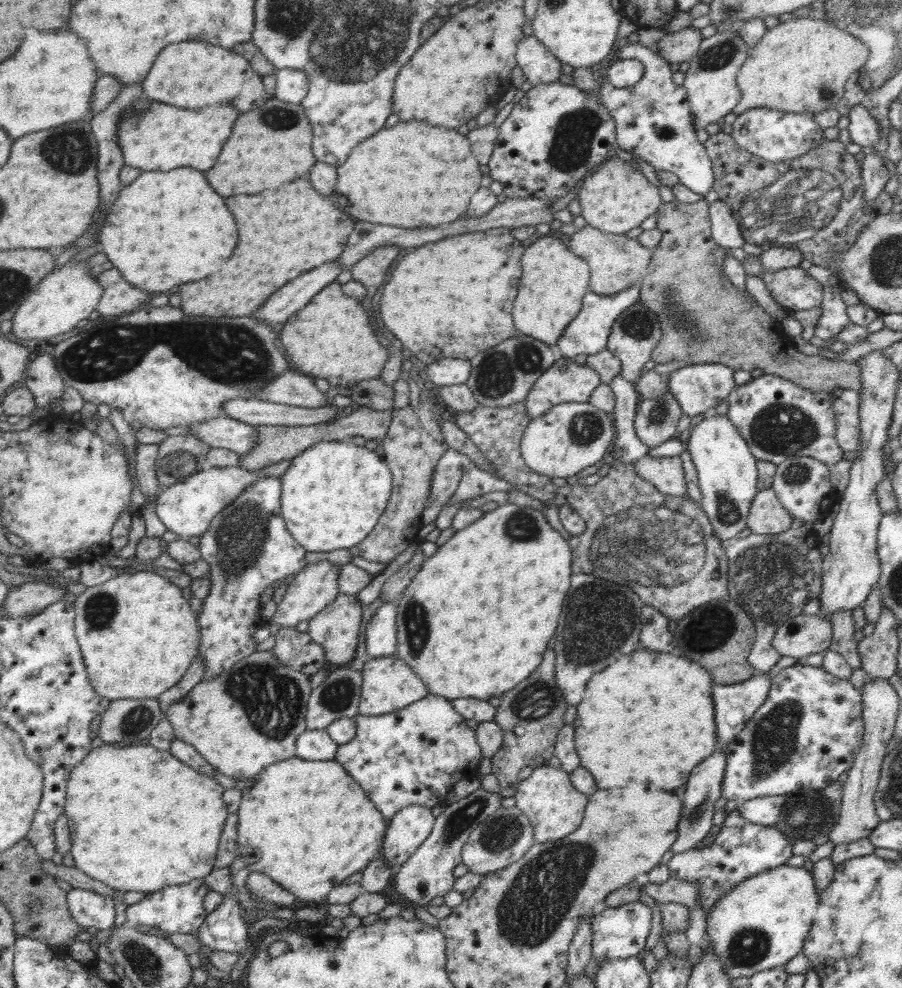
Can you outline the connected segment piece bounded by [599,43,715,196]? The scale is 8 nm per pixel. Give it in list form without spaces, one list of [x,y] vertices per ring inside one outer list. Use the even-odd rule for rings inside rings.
[[[628,44],[620,50],[620,59],[636,59],[644,65],[644,74],[634,86],[618,88],[600,82],[600,98],[614,119],[617,146],[646,162],[654,170],[674,174],[679,183],[701,196],[713,189],[715,177],[705,147],[697,140],[688,93],[684,85],[674,83],[670,62],[650,48]]]

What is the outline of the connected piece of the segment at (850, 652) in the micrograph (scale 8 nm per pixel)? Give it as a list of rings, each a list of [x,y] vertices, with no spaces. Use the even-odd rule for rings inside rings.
[[[840,610],[830,613],[829,620],[833,625],[833,638],[829,650],[838,652],[852,669],[856,669],[862,664],[862,658],[858,651],[859,642],[854,638],[857,630],[852,612],[853,610]]]

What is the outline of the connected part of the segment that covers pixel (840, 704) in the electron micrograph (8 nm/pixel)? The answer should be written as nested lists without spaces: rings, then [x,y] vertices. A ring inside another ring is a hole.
[[[803,661],[782,669],[774,676],[764,704],[727,745],[721,797],[740,803],[796,792],[820,793],[826,786],[836,784],[838,778],[852,768],[860,753],[864,740],[862,712],[861,690],[854,688],[849,680],[837,678],[822,667],[807,665]]]

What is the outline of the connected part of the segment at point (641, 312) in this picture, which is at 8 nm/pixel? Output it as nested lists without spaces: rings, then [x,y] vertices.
[[[639,301],[634,306],[624,310],[616,318],[616,322],[614,322],[610,330],[606,348],[620,359],[620,375],[624,379],[635,383],[641,375],[644,364],[650,361],[652,350],[658,346],[660,338],[662,338],[662,331],[660,330],[660,321],[658,321],[656,313],[650,311],[646,305]]]

